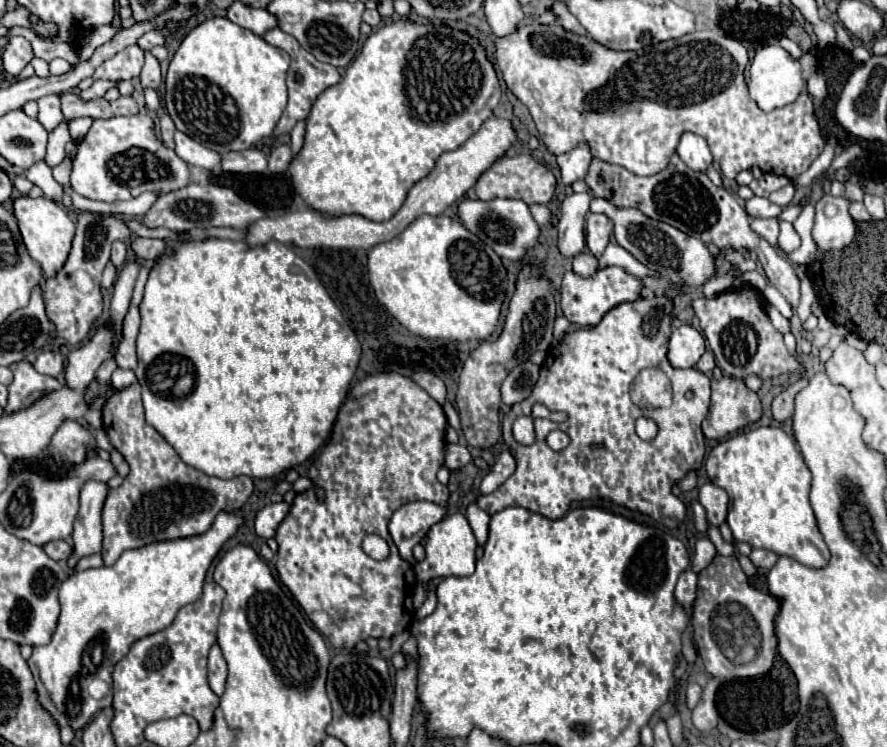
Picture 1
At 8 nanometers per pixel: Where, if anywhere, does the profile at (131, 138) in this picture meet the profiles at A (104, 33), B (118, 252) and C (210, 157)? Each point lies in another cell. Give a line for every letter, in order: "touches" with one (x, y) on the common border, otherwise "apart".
A: apart
B: apart
C: touches (182, 159)

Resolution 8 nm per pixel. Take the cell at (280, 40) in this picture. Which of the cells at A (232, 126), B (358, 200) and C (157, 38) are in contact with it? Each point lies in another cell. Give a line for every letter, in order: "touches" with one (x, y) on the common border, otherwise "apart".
A: touches (285, 80)
B: touches (320, 93)
C: apart

